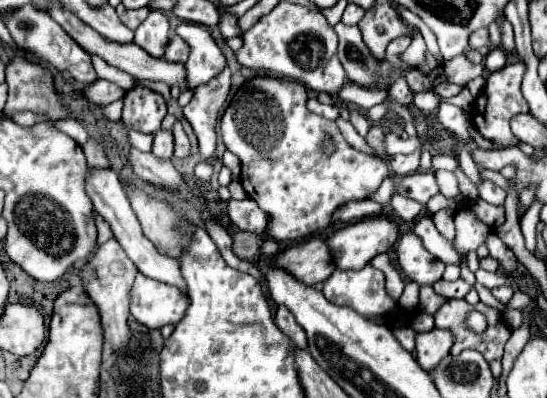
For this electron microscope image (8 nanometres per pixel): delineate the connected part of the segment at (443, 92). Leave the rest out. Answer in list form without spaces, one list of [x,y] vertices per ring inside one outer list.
[[[446,81],[434,89],[444,99],[448,99],[451,98],[451,96],[458,95],[461,92],[462,87],[460,85]]]

